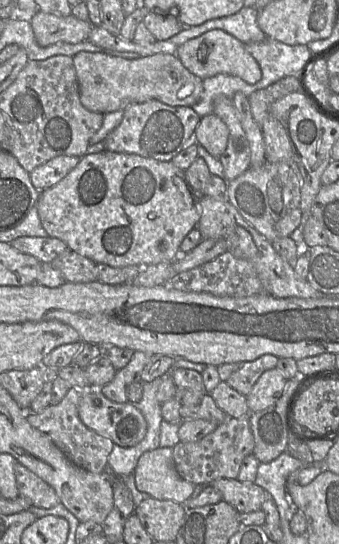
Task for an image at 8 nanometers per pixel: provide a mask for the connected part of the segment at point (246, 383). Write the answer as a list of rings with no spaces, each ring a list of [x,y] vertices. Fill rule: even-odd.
[[[263,355],[256,360],[244,362],[226,383],[240,394],[247,396],[259,377],[265,371],[275,368],[278,360],[279,358],[274,355]]]

